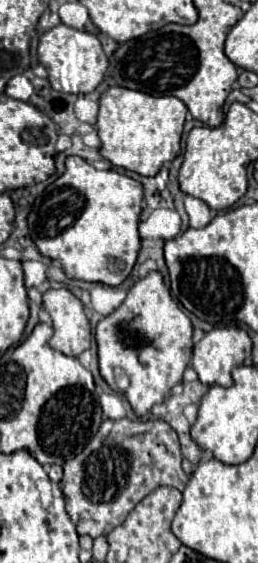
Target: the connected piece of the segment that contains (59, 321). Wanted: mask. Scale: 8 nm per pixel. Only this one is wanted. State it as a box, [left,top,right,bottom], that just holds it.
[44,290,90,356]

